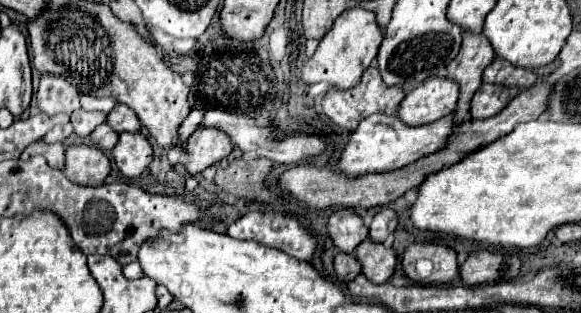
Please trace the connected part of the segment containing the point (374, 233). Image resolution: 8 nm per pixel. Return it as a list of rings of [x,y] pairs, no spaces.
[[[385,207],[375,215],[375,219],[373,219],[371,227],[369,227],[369,237],[373,241],[383,243],[395,231],[395,227],[397,227],[397,213],[393,209]]]

